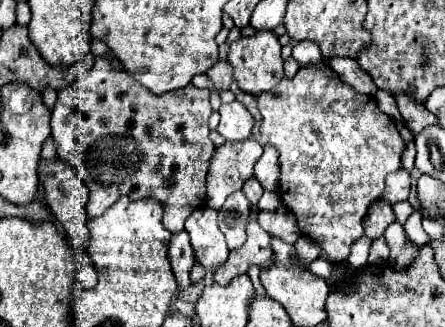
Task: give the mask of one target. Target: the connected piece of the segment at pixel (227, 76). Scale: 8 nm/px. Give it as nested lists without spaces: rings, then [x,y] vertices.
[[[218,61],[216,65],[212,65],[206,71],[206,77],[212,81],[214,91],[220,93],[224,89],[230,89],[230,85],[234,81],[234,71],[232,71],[232,65],[228,61]]]

